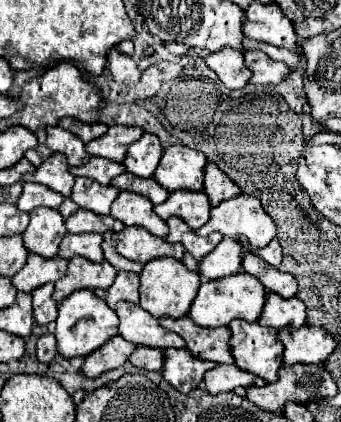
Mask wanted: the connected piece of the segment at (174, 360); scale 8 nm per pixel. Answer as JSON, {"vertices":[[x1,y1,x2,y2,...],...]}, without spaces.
{"vertices":[[186,348,164,350,162,376,166,382,170,382,180,392,188,394,190,390,194,390,202,382,206,370,210,368,214,368,212,362,198,360]]}

